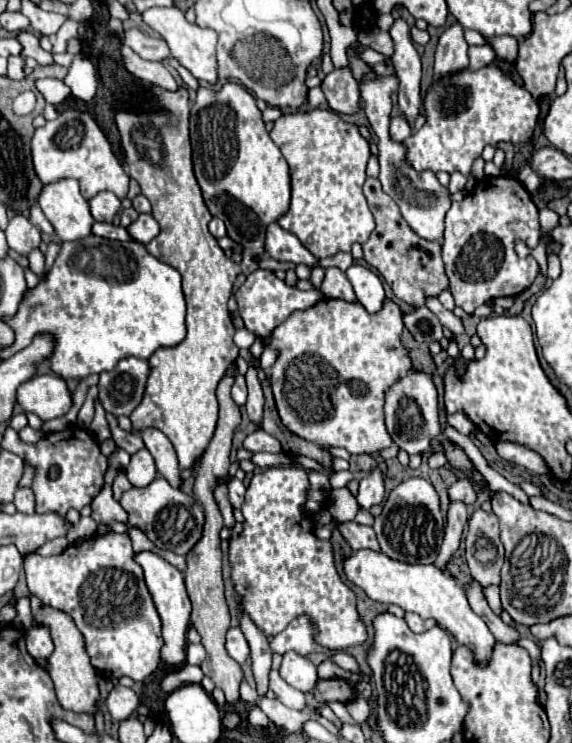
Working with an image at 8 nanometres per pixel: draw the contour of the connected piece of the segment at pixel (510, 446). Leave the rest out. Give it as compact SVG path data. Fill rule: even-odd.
M499 442L495 448L497 448L497 454L501 458L515 462L515 464L521 464L535 474L547 474L549 472L549 466L545 464L545 460L535 450L531 450L527 446L521 446L515 442Z

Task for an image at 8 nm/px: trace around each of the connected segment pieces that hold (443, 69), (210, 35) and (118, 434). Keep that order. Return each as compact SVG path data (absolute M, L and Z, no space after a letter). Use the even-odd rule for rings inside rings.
M453 22L441 34L435 52L435 74L447 74L447 70L463 70L463 66L469 66L469 44L465 42L463 30L459 22Z
M151 8L151 10L145 10L141 18L145 24L149 24L153 30L157 30L163 36L163 40L167 42L171 50L171 56L179 60L179 64L185 66L199 82L217 84L217 60L215 60L217 34L215 30L205 30L205 28L199 28L197 24L187 22L183 12L177 8Z
M107 414L107 422L109 422L109 428L111 428L113 440L115 440L115 444L119 448L127 450L129 454L135 454L135 452L139 452L145 446L141 436L137 432L125 432L125 430L121 430L119 424L117 424L117 418L113 414Z

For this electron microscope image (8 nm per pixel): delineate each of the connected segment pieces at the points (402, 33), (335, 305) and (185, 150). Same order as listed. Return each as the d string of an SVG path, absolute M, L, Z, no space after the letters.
M397 18L389 28L391 40L393 40L393 68L395 76L399 78L399 106L409 120L409 124L415 122L421 110L421 60L413 46L409 26L403 18Z
M325 298L323 302L319 302L319 306L313 306L311 310L299 312L299 314L291 314L291 318L287 318L287 322L283 322L283 326L277 326L273 330L271 336L271 348L277 348L281 354L275 362L275 366L271 368L271 386L273 386L273 396L277 402L277 410L279 416L283 420L283 424L297 436L315 442L319 446L337 446L337 448L345 448L351 454L377 454L385 448L391 446L391 436L387 434L385 428L385 414L383 414L383 402L385 402L385 394L387 390L403 376L407 376L407 372L411 370L411 358L407 354L407 348L401 344L401 330L403 330L403 314L399 310L399 306L391 300L387 300L387 306L383 306L383 310L379 314L367 314L367 310L363 310L361 304L349 304L343 300L331 300Z
M149 86L149 102L143 104L145 112L125 112L119 110L115 120L121 134L121 146L125 150L125 162L129 166L131 178L135 178L141 186L141 194L153 204L153 218L159 222L161 232L157 238L153 238L145 248L151 256L157 260L173 266L181 278L183 278L183 292L187 298L187 338L171 348L171 350L157 350L149 358L149 376L147 376L147 388L141 404L133 410L131 420L135 430L143 430L147 426L159 428L173 444L179 468L181 470L193 470L195 464L201 460L201 454L205 452L217 424L217 396L215 388L217 382L227 372L227 366L239 356L239 348L233 342L235 328L231 324L231 316L227 310L227 300L231 296L231 288L235 278L241 274L241 266L231 262L223 250L219 248L217 240L209 234L207 224L213 218L207 210L201 188L193 176L193 164L191 164L191 144L189 144L189 96L187 90L181 88L177 92L167 92L157 86Z

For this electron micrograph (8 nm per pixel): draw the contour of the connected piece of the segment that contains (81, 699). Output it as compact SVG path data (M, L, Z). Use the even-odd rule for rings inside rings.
M31 598L31 606L33 606L31 608L33 620L35 622L47 622L47 626L51 628L55 652L49 656L49 676L55 684L59 704L65 710L95 716L95 712L99 710L99 706L97 706L97 702L99 702L99 684L97 684L99 674L91 666L87 652L83 650L83 636L79 634L79 630L75 630L75 624L71 622L71 618L67 618L67 614L63 614L61 610L51 610L51 606L45 606L39 598Z

